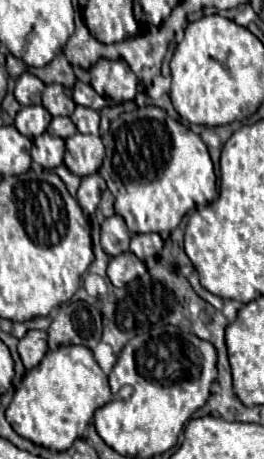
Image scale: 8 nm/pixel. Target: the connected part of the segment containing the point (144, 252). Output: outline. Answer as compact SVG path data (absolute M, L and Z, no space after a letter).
M145 233L145 235L133 235L131 237L131 251L141 261L157 257L161 253L161 249L163 249L163 239L157 233Z

